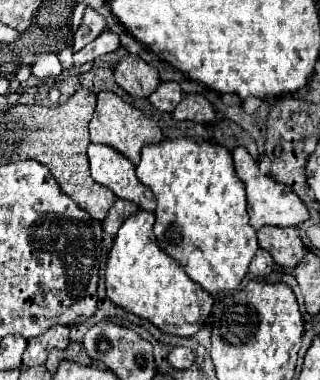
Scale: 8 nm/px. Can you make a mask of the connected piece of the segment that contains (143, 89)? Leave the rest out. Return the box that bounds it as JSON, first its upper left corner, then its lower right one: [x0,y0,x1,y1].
[114,55,160,97]

